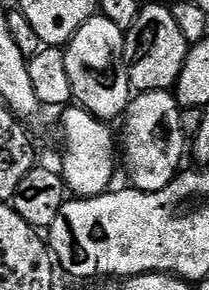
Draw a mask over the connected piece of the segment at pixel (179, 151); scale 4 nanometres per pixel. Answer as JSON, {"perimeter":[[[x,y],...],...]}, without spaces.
{"perimeter":[[[143,91],[131,99],[122,122],[124,136],[120,138],[120,150],[124,152],[124,164],[133,189],[160,191],[178,176],[184,148],[188,146],[180,128],[181,111],[177,97],[171,91]]]}

